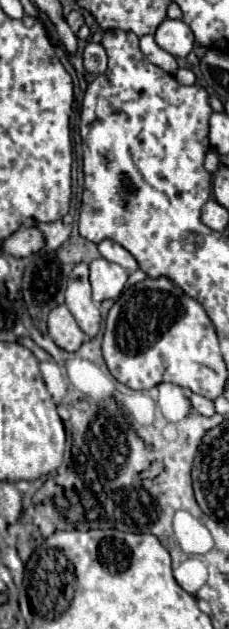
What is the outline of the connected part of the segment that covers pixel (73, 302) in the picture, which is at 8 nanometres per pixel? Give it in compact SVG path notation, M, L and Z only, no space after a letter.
M79 263L69 273L67 291L65 291L65 303L73 317L77 319L79 327L85 331L85 335L91 339L97 335L101 325L101 313L99 307L91 299L91 283L89 283L89 265Z

